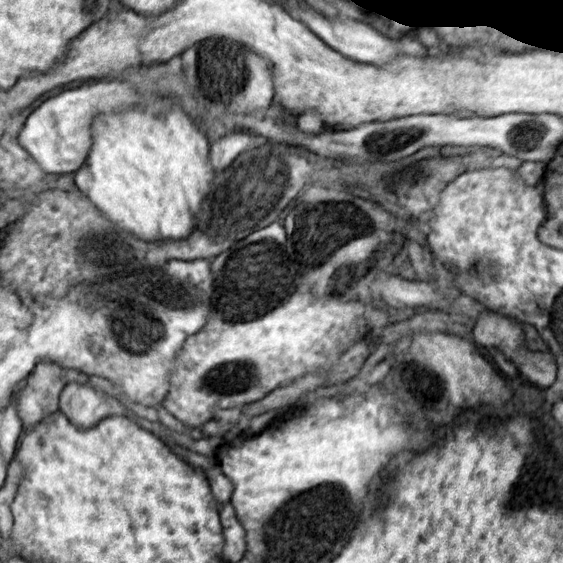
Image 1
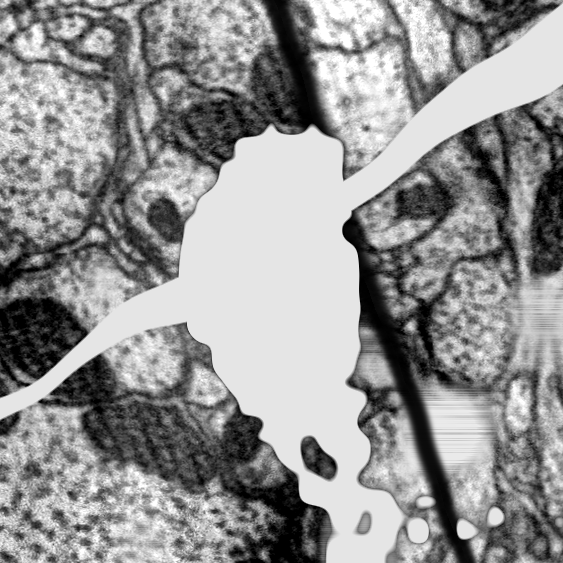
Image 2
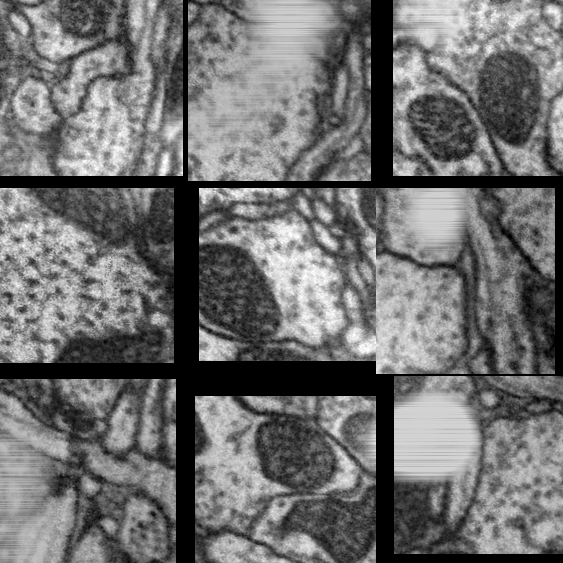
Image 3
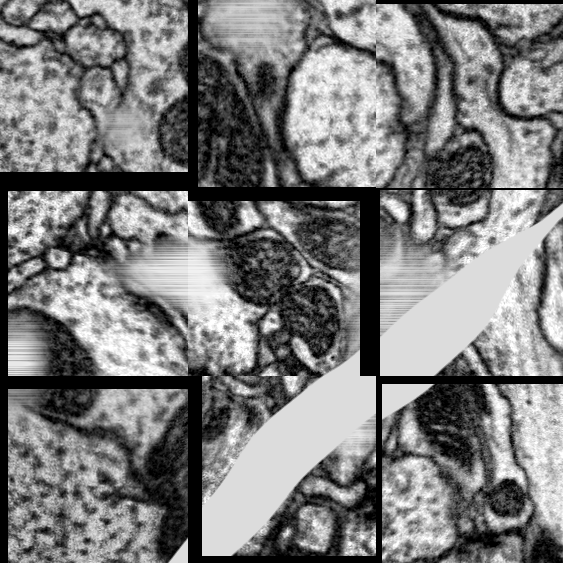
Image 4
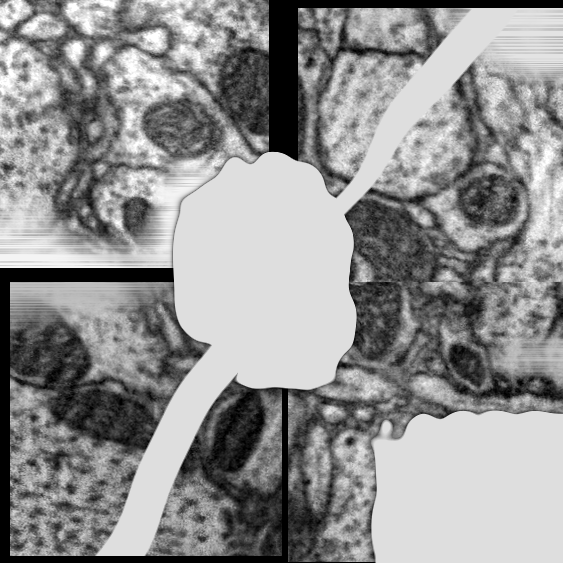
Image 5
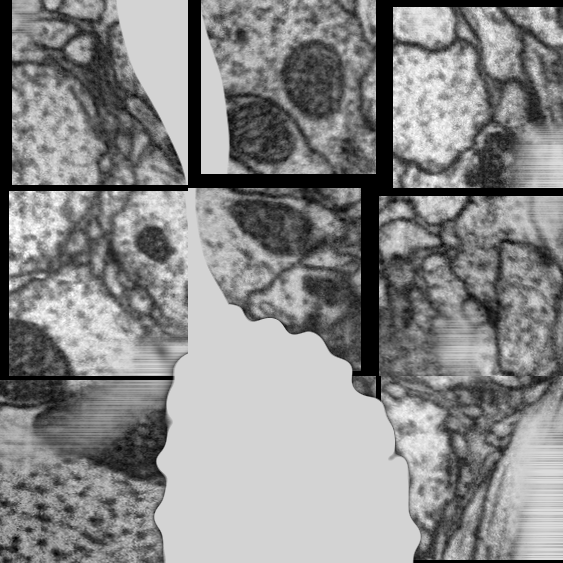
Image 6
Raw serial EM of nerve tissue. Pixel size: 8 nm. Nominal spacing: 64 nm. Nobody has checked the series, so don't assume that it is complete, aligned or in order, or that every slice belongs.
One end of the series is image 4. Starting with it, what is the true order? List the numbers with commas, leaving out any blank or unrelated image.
4, 1, 5, 3, 2, 6

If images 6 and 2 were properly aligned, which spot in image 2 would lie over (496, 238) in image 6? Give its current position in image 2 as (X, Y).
(454, 259)

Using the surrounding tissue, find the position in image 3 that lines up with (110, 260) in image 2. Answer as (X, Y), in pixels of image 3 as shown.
(308, 227)

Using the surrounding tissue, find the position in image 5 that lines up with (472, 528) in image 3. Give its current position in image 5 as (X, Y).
(337, 542)

